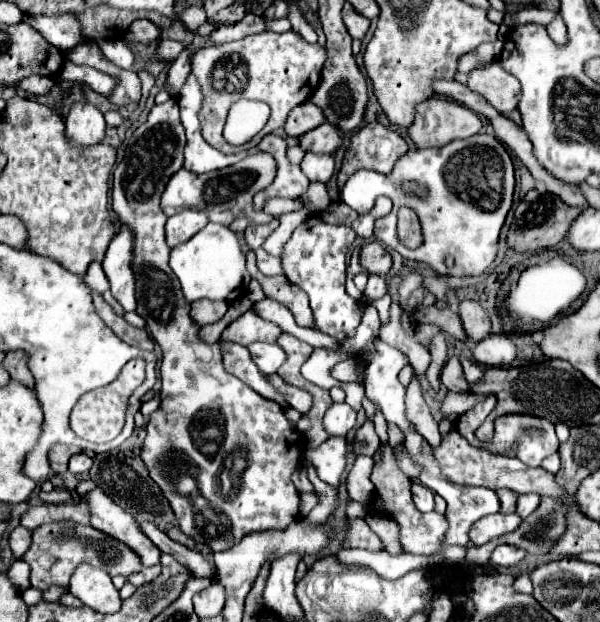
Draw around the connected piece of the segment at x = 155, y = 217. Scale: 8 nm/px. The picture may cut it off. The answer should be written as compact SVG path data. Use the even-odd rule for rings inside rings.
M171 98L165 104L153 106L147 122L141 124L127 144L125 160L113 172L113 210L119 214L121 222L129 226L135 234L135 260L133 272L137 280L137 314L147 322L147 332L163 350L161 362L161 406L149 416L147 436L141 448L141 460L149 468L149 476L159 484L161 492L169 500L181 530L191 536L193 540L209 546L213 552L219 548L229 548L237 544L249 532L265 532L265 530L283 530L287 528L299 514L299 494L291 480L293 472L301 466L303 460L303 440L299 432L289 424L285 412L277 402L265 400L255 390L247 388L239 378L231 376L223 368L223 342L237 342L237 344L253 344L253 342L277 342L279 334L283 332L277 324L263 320L253 310L249 314L239 316L235 322L223 330L221 340L215 344L205 344L199 338L199 324L195 324L189 316L191 304L183 298L179 288L179 280L169 268L169 252L171 248L165 242L165 222L167 216L159 206L161 194L169 182L169 178L183 168L183 148L185 148L185 132L179 120L179 106ZM235 452L245 460L235 460ZM179 474L191 474L195 484L199 486L199 494L209 502L213 512L193 512L191 496L183 496L177 490Z

